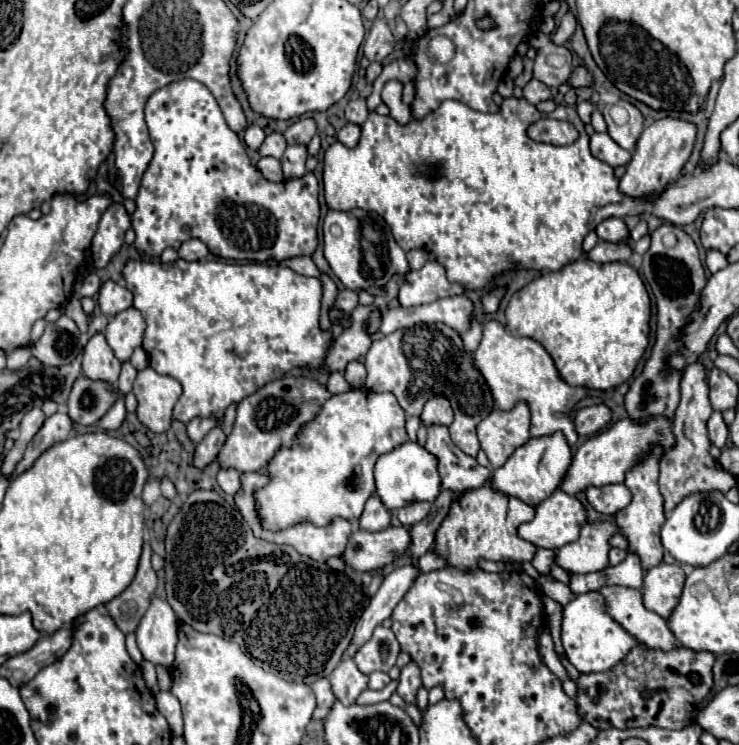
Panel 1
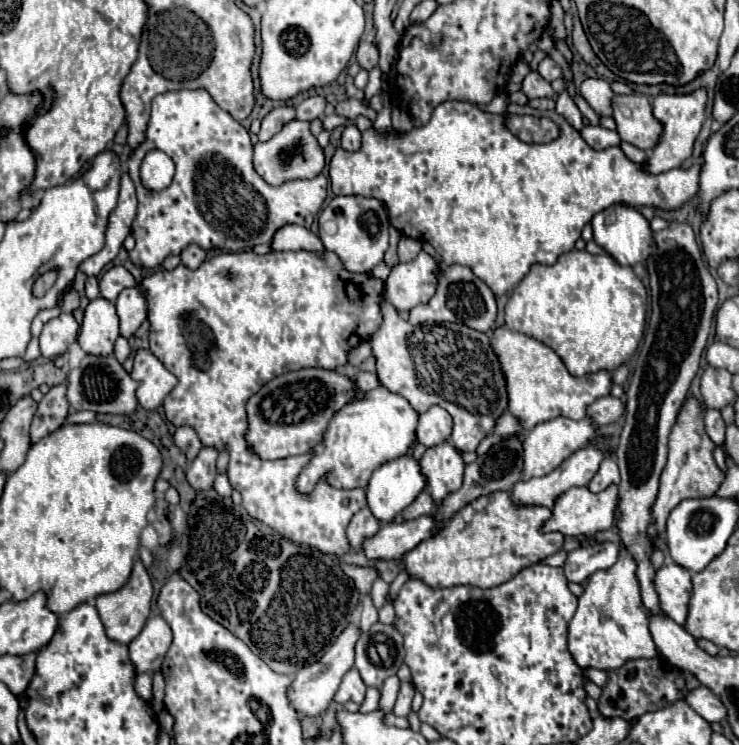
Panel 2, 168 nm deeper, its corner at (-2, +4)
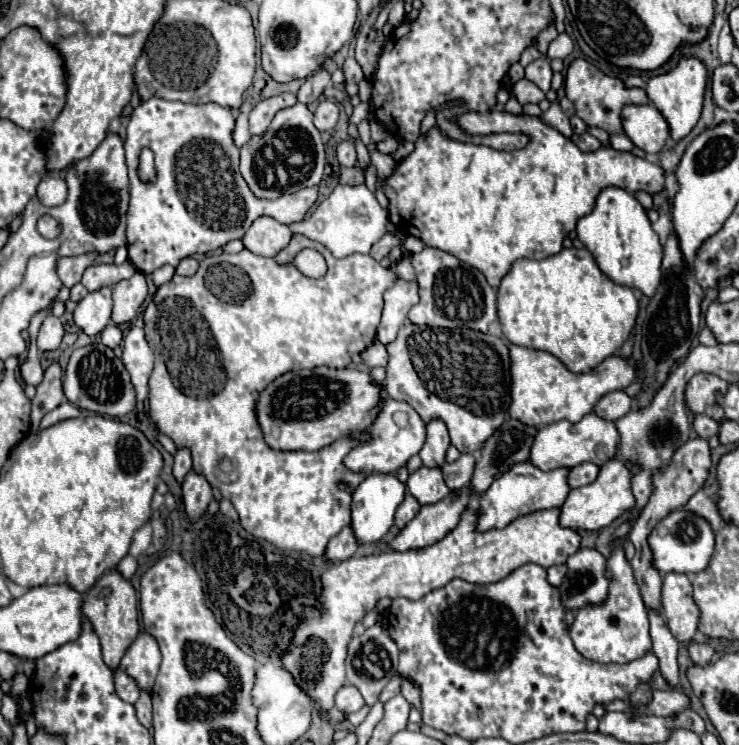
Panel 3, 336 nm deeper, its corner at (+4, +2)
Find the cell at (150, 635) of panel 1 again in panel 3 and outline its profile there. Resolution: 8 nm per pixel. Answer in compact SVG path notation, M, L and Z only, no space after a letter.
M140 632L138 638L130 644L126 654L122 656L120 668L128 676L132 676L142 690L148 692L154 686L154 680L160 668L160 660L162 656L160 656L160 648L156 640L152 640L148 632Z

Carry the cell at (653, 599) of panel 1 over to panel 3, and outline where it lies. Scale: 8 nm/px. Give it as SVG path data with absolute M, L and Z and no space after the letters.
M668 572L662 580L662 614L678 642L690 642L696 636L698 608L692 598L692 584L686 574Z

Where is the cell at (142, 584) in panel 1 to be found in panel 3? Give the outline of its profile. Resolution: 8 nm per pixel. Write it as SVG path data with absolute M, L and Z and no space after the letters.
M110 570L106 572L96 586L92 586L82 600L82 612L90 618L100 644L102 644L102 654L104 654L104 662L110 668L118 668L120 658L124 656L124 652L128 650L128 646L132 644L132 640L138 636L140 626L138 626L138 600L136 600L136 590L132 586L130 580L126 580L124 576L120 576L120 572Z

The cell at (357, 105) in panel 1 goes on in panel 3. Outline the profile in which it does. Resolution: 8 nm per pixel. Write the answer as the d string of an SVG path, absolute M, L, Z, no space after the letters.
M322 100L314 112L314 124L318 130L332 130L338 122L338 104L332 100Z

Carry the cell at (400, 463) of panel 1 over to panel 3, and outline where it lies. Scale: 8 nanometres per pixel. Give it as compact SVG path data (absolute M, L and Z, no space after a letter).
M374 472L366 476L352 494L352 528L360 542L380 542L390 526L394 524L394 512L402 504L406 486L398 480L396 474Z

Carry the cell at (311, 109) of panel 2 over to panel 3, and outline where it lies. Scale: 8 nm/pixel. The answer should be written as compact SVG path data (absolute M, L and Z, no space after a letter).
M320 70L316 74L312 74L310 78L306 78L306 82L302 84L300 92L298 92L298 102L302 104L312 104L312 102L318 102L320 96L324 94L324 88L326 84L330 82L330 74L326 70Z

